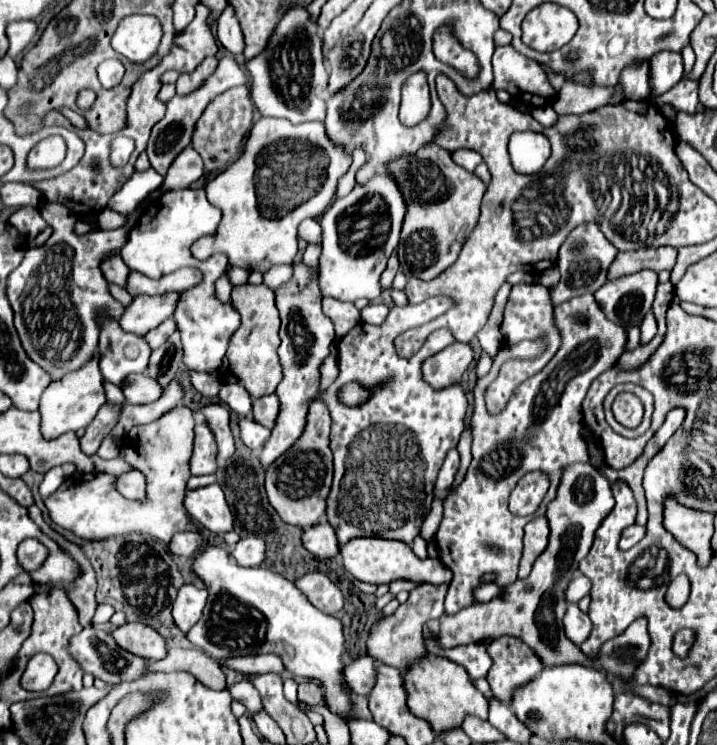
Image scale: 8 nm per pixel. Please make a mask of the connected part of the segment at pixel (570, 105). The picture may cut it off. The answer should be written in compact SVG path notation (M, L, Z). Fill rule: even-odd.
M565 82L553 102L553 108L557 114L593 112L599 106L609 104L615 92L621 92L619 84L613 88L609 88L609 86L601 88L601 86L583 86L577 82Z

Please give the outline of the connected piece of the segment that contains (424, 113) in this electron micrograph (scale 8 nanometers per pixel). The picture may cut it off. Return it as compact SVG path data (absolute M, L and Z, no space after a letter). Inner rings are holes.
M418 72L408 78L407 83L403 86L400 108L401 124L407 128L421 124L429 116L429 110L431 110L430 89L423 72Z

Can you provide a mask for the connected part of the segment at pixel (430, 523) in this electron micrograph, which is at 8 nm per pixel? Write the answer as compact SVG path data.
M435 498L429 516L427 516L427 518L423 520L423 524L421 524L421 536L423 536L427 542L431 542L431 540L435 538L437 528L439 528L439 524L441 524L441 518L443 518L443 502L441 502L439 498Z

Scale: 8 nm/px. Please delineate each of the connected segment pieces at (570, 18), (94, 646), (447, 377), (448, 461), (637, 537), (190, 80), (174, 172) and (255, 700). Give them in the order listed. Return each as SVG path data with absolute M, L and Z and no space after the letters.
M545 2L523 20L523 42L537 51L554 51L565 46L577 28L577 16L571 10Z
M97 626L85 628L81 634L71 638L71 656L75 656L75 660L79 660L81 668L89 674L93 674L95 678L101 678L107 684L119 684L119 682L135 682L139 678L143 678L149 670L147 670L147 660L141 656L135 656L131 652L127 652L125 648L121 648L113 636Z
M453 342L445 350L433 354L423 364L423 376L433 388L445 388L457 384L463 372L475 362L475 352L469 344Z
M455 448L455 450L451 450L451 452L447 454L447 458L445 458L445 462L443 462L441 470L439 470L437 490L447 490L447 488L453 484L455 474L457 474L457 468L459 468L459 460L461 460L461 458L459 458L457 448Z
M633 524L633 526L625 528L625 530L623 530L623 536L621 536L621 542L619 542L619 548L621 548L621 550L629 550L631 546L635 546L637 542L643 540L645 532L647 532L645 526L639 526L639 524Z
M207 58L207 60L203 60L203 64L195 72L181 74L179 80L177 80L177 94L179 96L187 96L187 94L195 92L215 72L217 62L219 62L217 58Z
M185 148L171 164L163 182L163 190L187 188L189 184L197 182L203 174L205 174L205 168L203 168L201 156L193 148Z
M243 680L243 682L231 684L227 690L231 692L231 698L233 698L233 700L239 700L241 704L245 704L245 708L247 708L251 714L255 714L259 708L263 708L263 704L261 704L261 700L259 700L259 692L253 688L251 682Z

